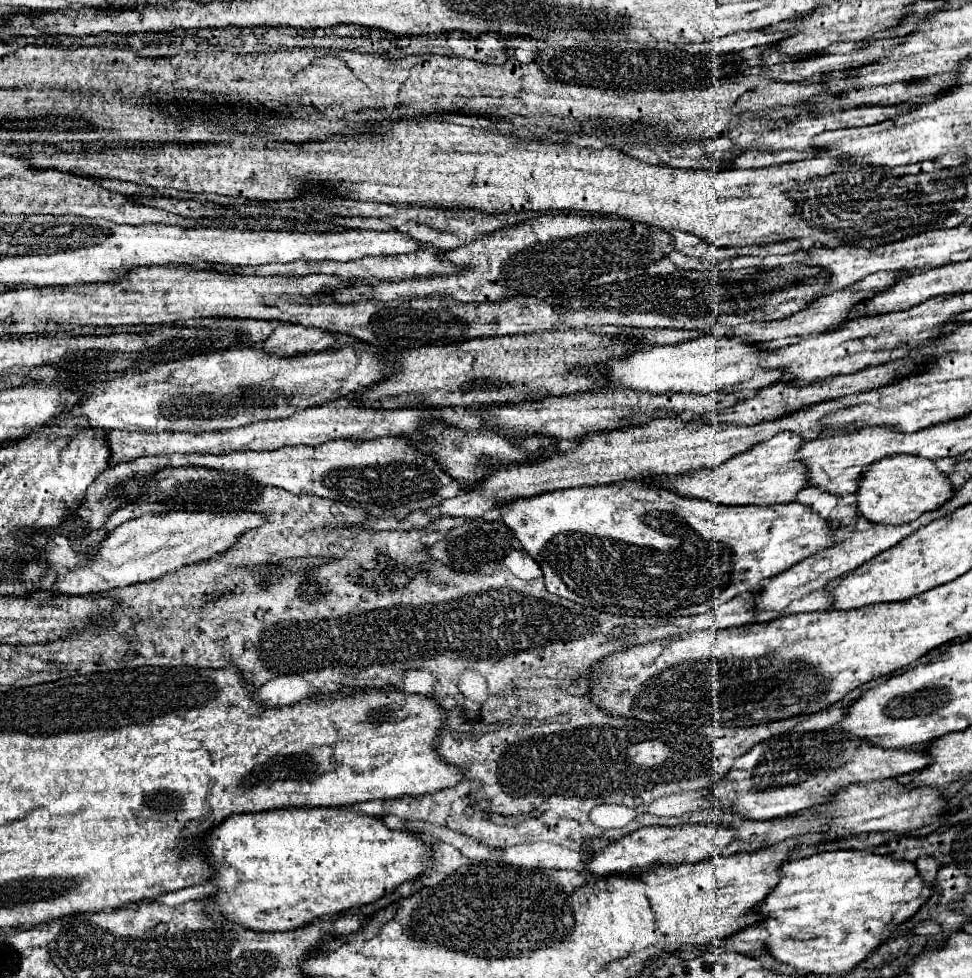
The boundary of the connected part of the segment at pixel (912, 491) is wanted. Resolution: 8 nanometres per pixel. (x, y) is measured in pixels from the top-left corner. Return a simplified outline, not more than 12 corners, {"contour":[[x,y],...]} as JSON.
{"contour":[[934,461],[868,467],[856,497],[870,523],[904,525],[954,497]]}

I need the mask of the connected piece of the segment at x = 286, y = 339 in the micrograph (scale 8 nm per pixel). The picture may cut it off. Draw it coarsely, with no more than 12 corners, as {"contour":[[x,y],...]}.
{"contour":[[282,323],[264,351],[300,355],[336,345],[336,333]]}

